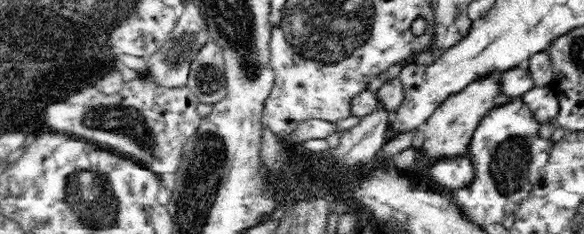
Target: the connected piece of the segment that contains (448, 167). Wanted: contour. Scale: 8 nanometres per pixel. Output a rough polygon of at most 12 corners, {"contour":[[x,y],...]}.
{"contour":[[466,157],[441,161],[432,176],[449,189],[465,189],[476,180]]}

